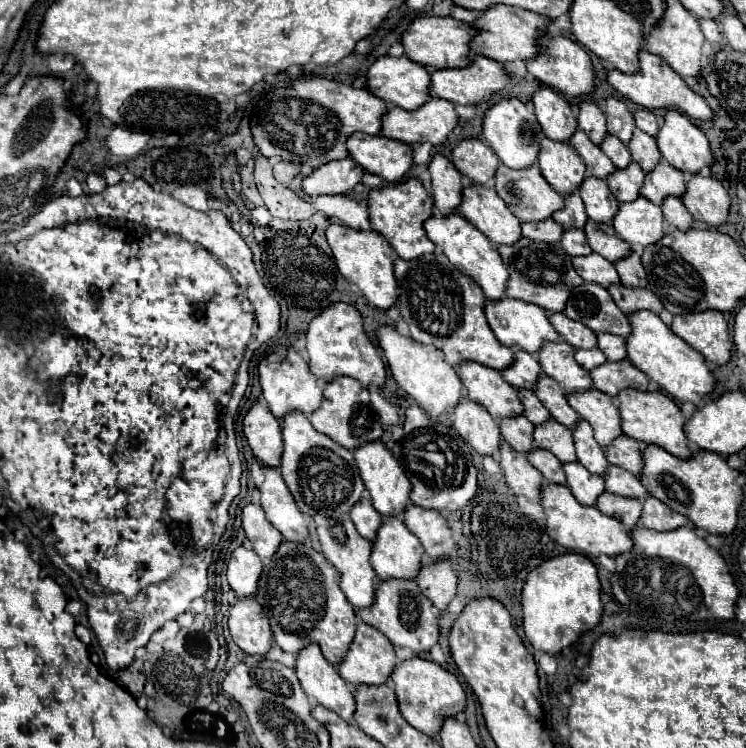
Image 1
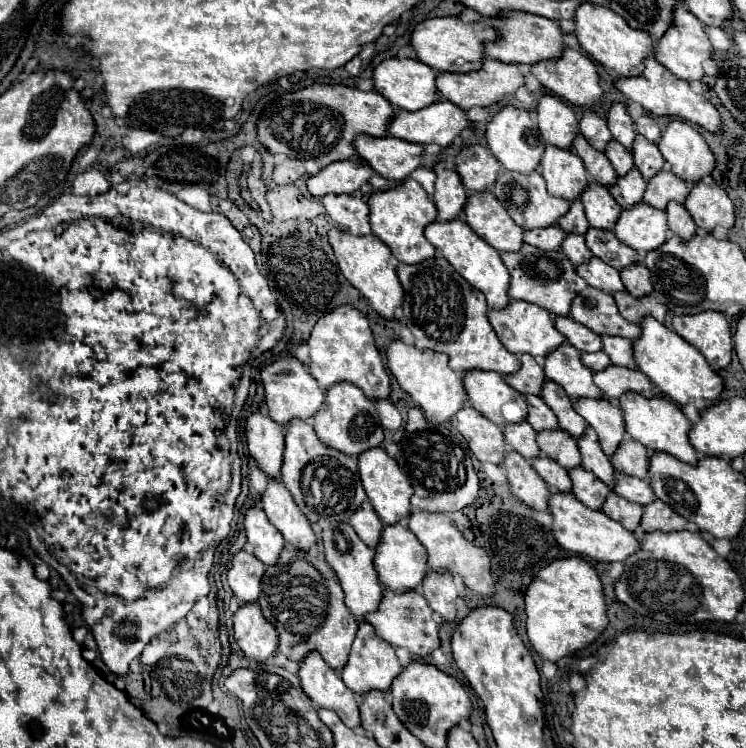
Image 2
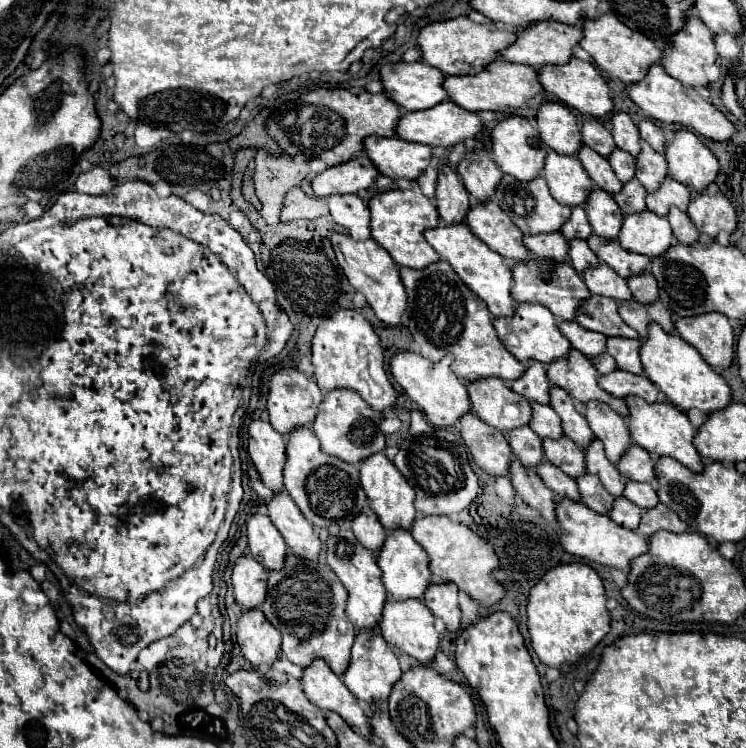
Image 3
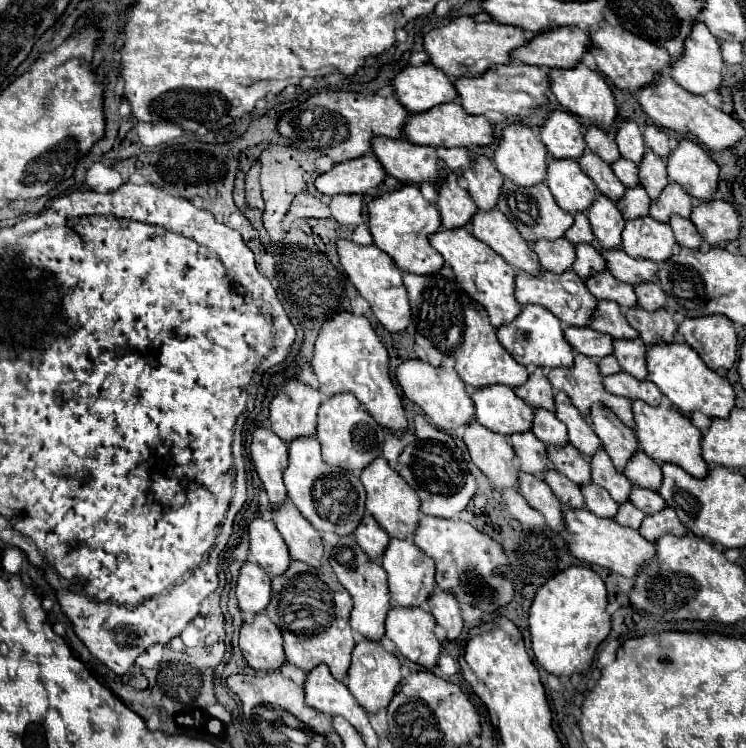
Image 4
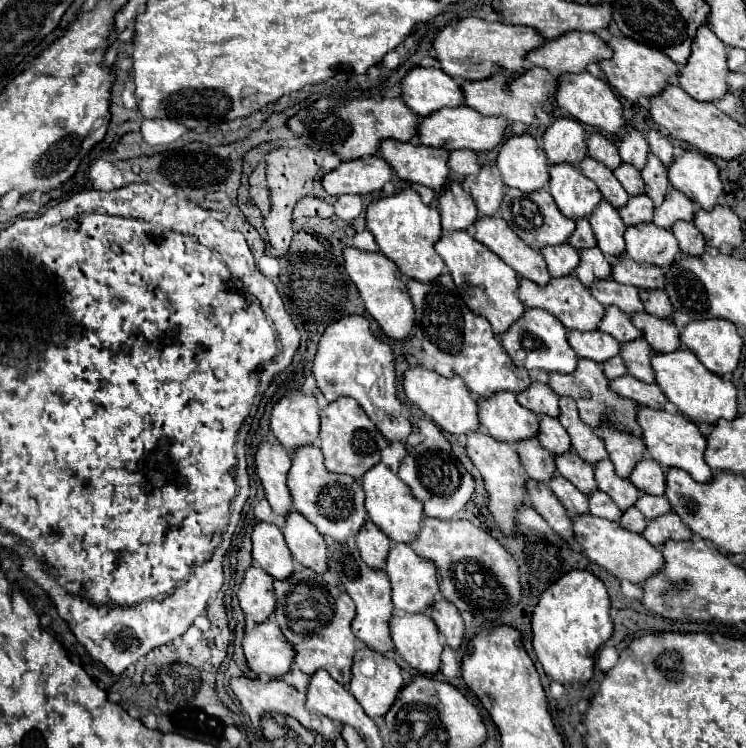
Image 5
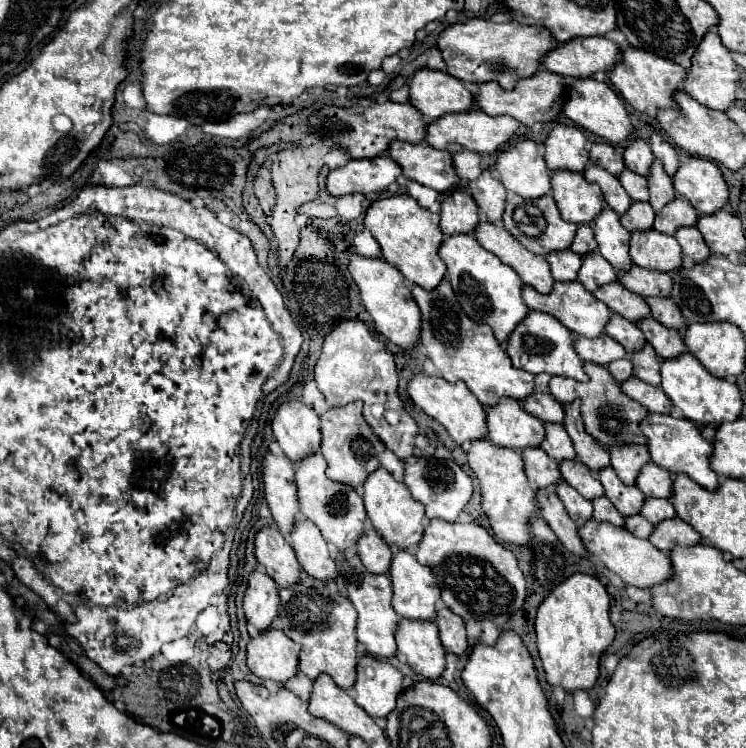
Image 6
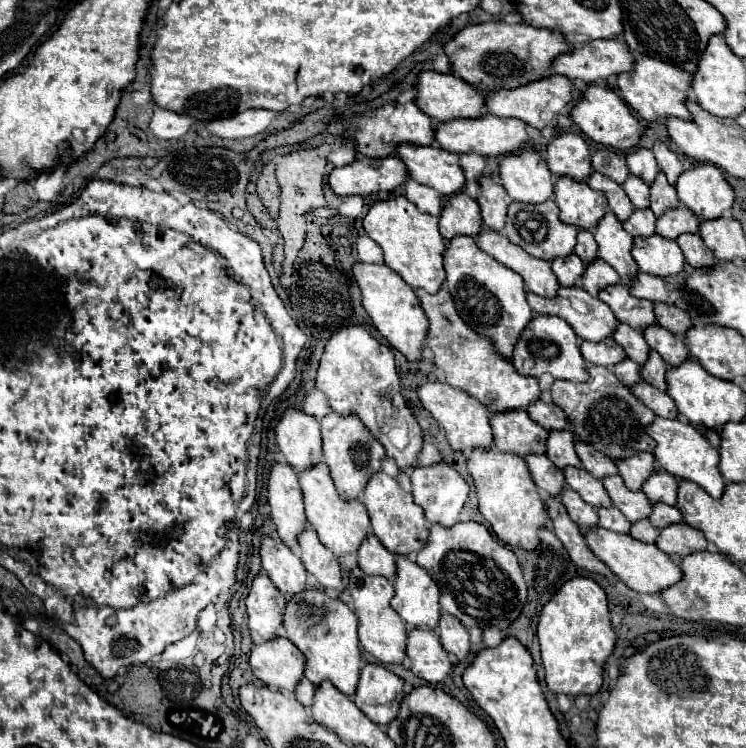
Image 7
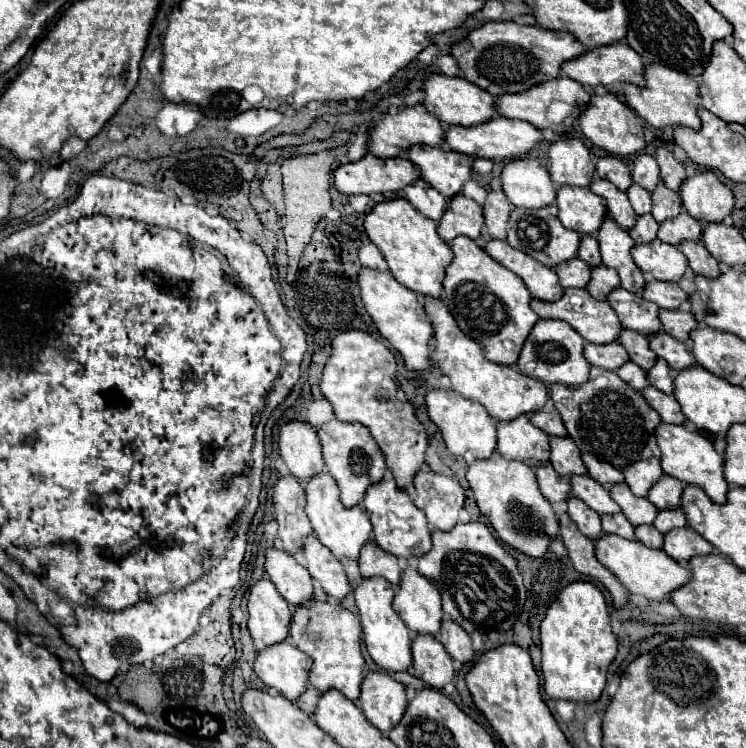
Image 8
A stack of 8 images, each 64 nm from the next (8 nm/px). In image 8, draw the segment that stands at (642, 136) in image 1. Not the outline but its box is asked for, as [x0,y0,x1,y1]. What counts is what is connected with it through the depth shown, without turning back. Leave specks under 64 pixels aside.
[652,180,682,222]

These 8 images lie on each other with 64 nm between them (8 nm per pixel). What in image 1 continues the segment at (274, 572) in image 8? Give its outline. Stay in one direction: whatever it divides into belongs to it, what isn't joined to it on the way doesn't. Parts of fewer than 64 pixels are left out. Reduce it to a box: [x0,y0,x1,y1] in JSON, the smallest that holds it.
[242,504,282,560]

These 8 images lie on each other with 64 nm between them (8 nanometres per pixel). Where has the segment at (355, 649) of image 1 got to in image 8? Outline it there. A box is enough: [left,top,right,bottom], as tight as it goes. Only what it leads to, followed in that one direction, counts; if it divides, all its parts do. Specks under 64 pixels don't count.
[358,672,406,732]

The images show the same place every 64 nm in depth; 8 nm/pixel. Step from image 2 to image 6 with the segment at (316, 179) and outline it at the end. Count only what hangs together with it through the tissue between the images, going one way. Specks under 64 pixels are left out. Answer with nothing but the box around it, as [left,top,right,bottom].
[326,156,400,196]

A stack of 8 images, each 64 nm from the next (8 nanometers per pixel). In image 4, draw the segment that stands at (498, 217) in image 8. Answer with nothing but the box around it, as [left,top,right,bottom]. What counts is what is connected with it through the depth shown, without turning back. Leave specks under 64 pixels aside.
[462,156,504,210]

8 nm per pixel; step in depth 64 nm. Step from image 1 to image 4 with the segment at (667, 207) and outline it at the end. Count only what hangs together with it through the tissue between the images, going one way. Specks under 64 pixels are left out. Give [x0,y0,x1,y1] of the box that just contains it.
[670,216,702,248]

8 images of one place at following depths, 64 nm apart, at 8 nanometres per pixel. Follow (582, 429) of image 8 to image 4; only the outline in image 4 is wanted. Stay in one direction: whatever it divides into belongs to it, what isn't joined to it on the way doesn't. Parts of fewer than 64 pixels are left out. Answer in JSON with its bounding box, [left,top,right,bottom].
[548,354,634,428]

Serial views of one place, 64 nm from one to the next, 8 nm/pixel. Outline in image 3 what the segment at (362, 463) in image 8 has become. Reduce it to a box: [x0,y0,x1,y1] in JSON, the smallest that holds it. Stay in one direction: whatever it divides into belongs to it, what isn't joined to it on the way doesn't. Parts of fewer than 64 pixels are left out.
[312,388,386,464]

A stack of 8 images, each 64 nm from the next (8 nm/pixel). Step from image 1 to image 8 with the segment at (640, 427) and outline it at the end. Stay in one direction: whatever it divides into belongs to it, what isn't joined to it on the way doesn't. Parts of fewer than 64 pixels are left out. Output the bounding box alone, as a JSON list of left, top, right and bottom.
[654,422,728,504]

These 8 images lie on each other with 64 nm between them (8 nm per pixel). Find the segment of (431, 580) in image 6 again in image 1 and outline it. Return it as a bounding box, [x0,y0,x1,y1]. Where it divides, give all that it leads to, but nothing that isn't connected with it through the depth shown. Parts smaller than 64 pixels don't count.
[370,516,424,580]

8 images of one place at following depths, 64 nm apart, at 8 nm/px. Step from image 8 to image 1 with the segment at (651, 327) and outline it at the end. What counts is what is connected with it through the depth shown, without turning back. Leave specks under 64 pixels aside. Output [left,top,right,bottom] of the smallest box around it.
[572,252,618,288]

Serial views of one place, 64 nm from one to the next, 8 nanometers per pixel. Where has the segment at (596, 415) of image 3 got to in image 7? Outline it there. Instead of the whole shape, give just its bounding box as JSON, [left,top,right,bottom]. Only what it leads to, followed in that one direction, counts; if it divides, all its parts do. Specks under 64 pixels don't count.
[616,452,654,490]

